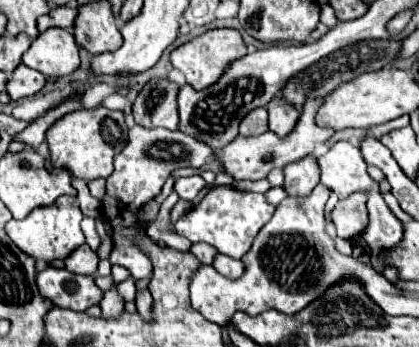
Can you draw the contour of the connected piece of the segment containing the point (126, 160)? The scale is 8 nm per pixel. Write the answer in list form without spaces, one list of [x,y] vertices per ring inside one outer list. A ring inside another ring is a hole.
[[[133,125],[129,129],[127,147],[115,157],[115,171],[107,179],[107,193],[103,197],[103,213],[111,219],[111,207],[127,207],[131,205],[131,213],[135,215],[147,201],[159,195],[163,183],[177,167],[195,167],[201,169],[213,159],[213,149],[189,137],[181,131],[167,129],[143,129],[141,125]]]

